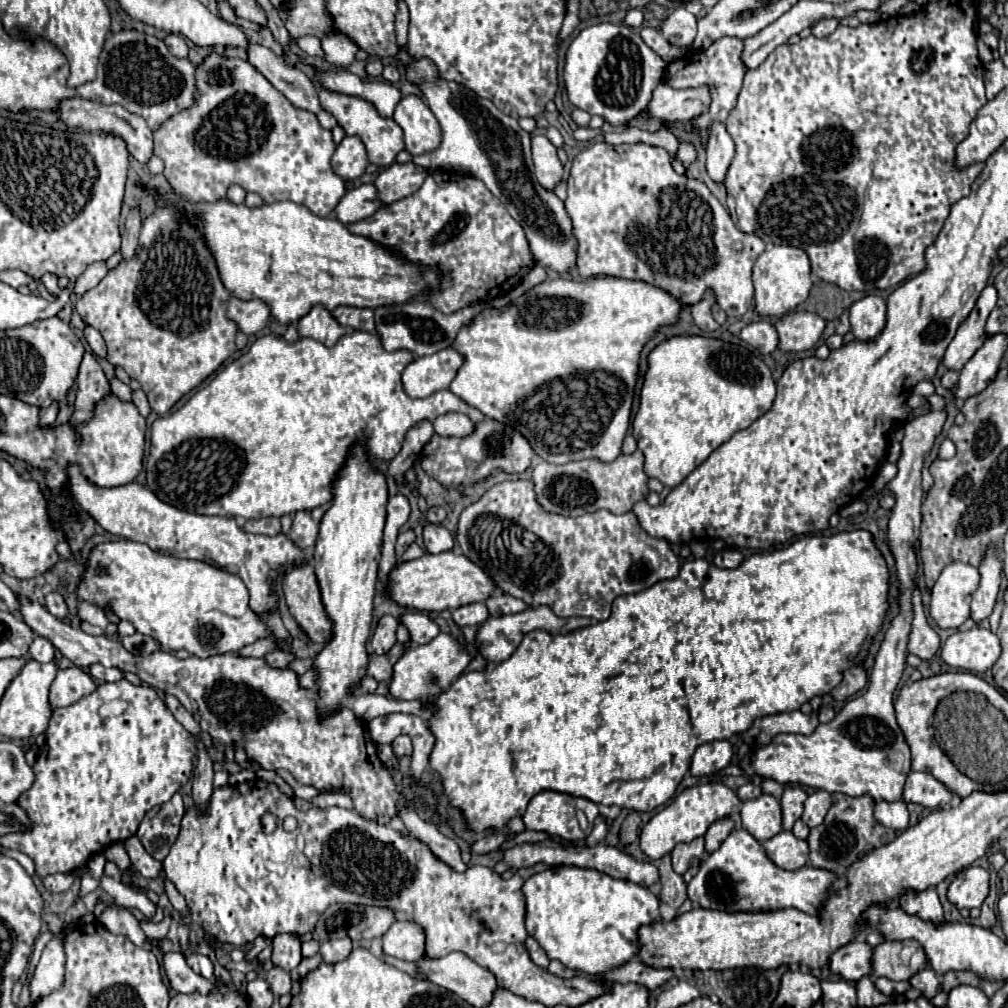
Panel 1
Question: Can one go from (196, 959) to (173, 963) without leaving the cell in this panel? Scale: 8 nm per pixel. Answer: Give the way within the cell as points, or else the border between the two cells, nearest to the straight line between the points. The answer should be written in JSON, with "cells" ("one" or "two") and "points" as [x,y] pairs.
{"cells":"two","points":[[186,957],[189,966],[197,974],[200,974],[202,977],[208,979],[216,979]]}

